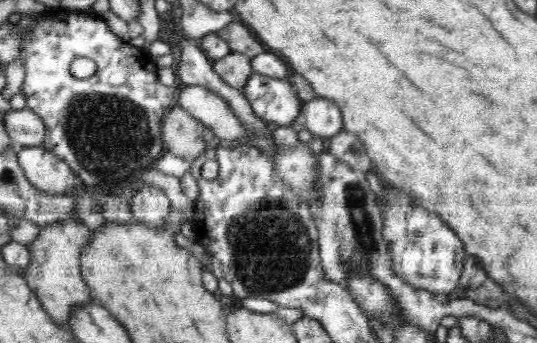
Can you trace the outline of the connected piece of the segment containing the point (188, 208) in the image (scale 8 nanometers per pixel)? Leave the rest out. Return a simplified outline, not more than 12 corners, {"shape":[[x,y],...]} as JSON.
{"shape":[[154,168],[142,173],[144,183],[163,190],[172,207],[192,223],[195,201],[184,195],[180,179]]}

